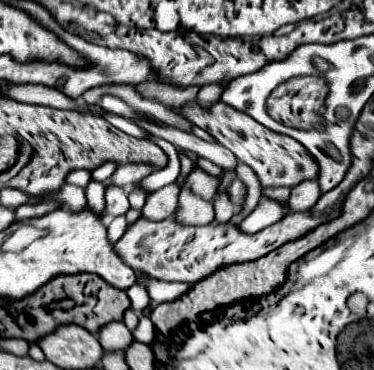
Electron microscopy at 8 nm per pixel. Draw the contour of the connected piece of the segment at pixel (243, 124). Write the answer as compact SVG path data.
M194 100L194 102L184 104L176 112L182 118L186 118L190 124L206 130L218 144L222 144L224 148L234 152L234 156L240 162L248 164L256 172L262 188L266 188L266 186L296 186L304 180L318 178L318 164L316 164L314 156L302 144L298 144L290 136L276 134L276 132L268 130L266 126L258 124L256 120L246 116L244 112L238 112L224 102L214 102L210 108L202 108Z

